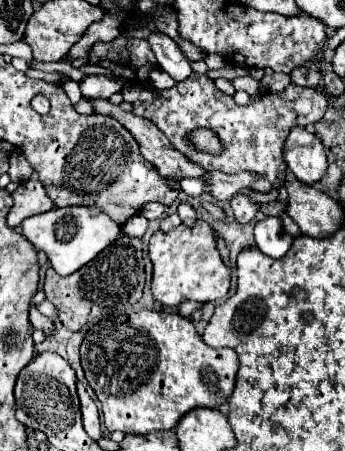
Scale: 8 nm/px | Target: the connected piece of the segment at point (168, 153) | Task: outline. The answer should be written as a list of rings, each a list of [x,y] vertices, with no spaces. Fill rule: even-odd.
[[[93,99],[91,103],[93,103],[93,111],[95,111],[95,113],[115,117],[115,119],[119,119],[119,123],[123,123],[123,127],[127,127],[127,131],[131,131],[131,135],[133,135],[135,141],[139,143],[139,151],[141,151],[143,159],[147,159],[149,163],[153,163],[153,165],[157,167],[157,171],[159,171],[161,177],[169,177],[169,179],[173,179],[173,181],[179,181],[181,177],[199,177],[199,179],[203,177],[205,169],[197,167],[195,163],[187,161],[179,151],[175,151],[175,147],[171,147],[169,139],[167,139],[153,123],[147,123],[147,119],[137,117],[137,115],[133,115],[133,113],[125,113],[121,107],[111,105],[107,99]]]

